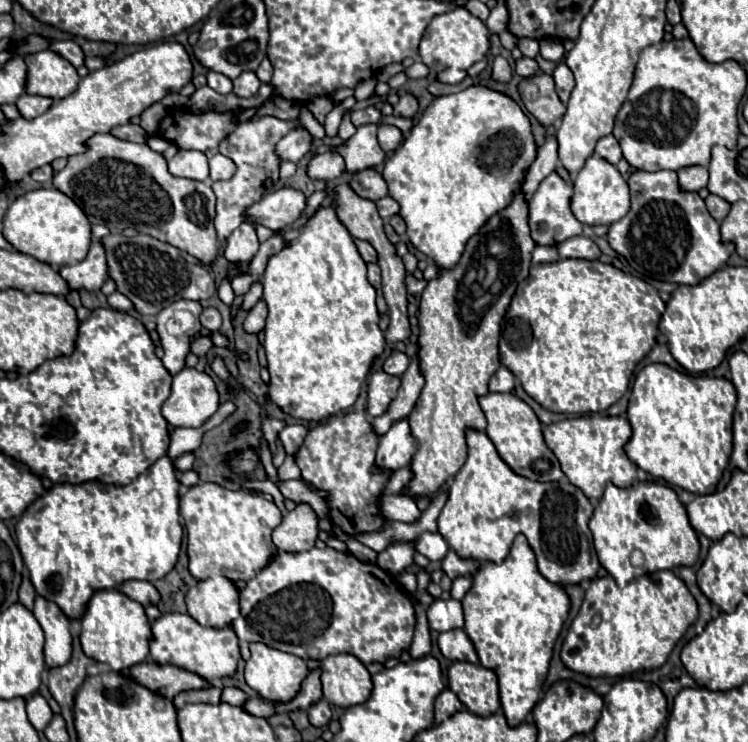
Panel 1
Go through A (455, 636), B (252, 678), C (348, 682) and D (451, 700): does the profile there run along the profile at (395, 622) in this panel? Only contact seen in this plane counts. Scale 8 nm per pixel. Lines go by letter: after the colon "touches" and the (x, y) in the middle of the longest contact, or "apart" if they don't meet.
A: apart
B: touches (279, 650)
C: touches (346, 653)
D: apart

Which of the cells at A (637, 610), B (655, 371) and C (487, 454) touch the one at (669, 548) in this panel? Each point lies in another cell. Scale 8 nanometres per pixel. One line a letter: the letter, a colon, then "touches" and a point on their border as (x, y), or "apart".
A: touches (638, 576)
B: touches (661, 482)
C: touches (593, 511)

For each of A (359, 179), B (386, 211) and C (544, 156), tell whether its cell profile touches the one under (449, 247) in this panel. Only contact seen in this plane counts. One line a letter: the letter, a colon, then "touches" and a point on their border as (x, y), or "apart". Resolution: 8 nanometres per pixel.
A: touches (384, 180)
B: touches (396, 201)
C: touches (529, 166)

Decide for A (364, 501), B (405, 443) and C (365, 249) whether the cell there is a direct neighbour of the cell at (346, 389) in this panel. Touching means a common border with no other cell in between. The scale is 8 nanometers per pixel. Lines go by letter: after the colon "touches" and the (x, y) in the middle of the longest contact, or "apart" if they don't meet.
A: touches (347, 411)
B: apart
C: touches (358, 252)

